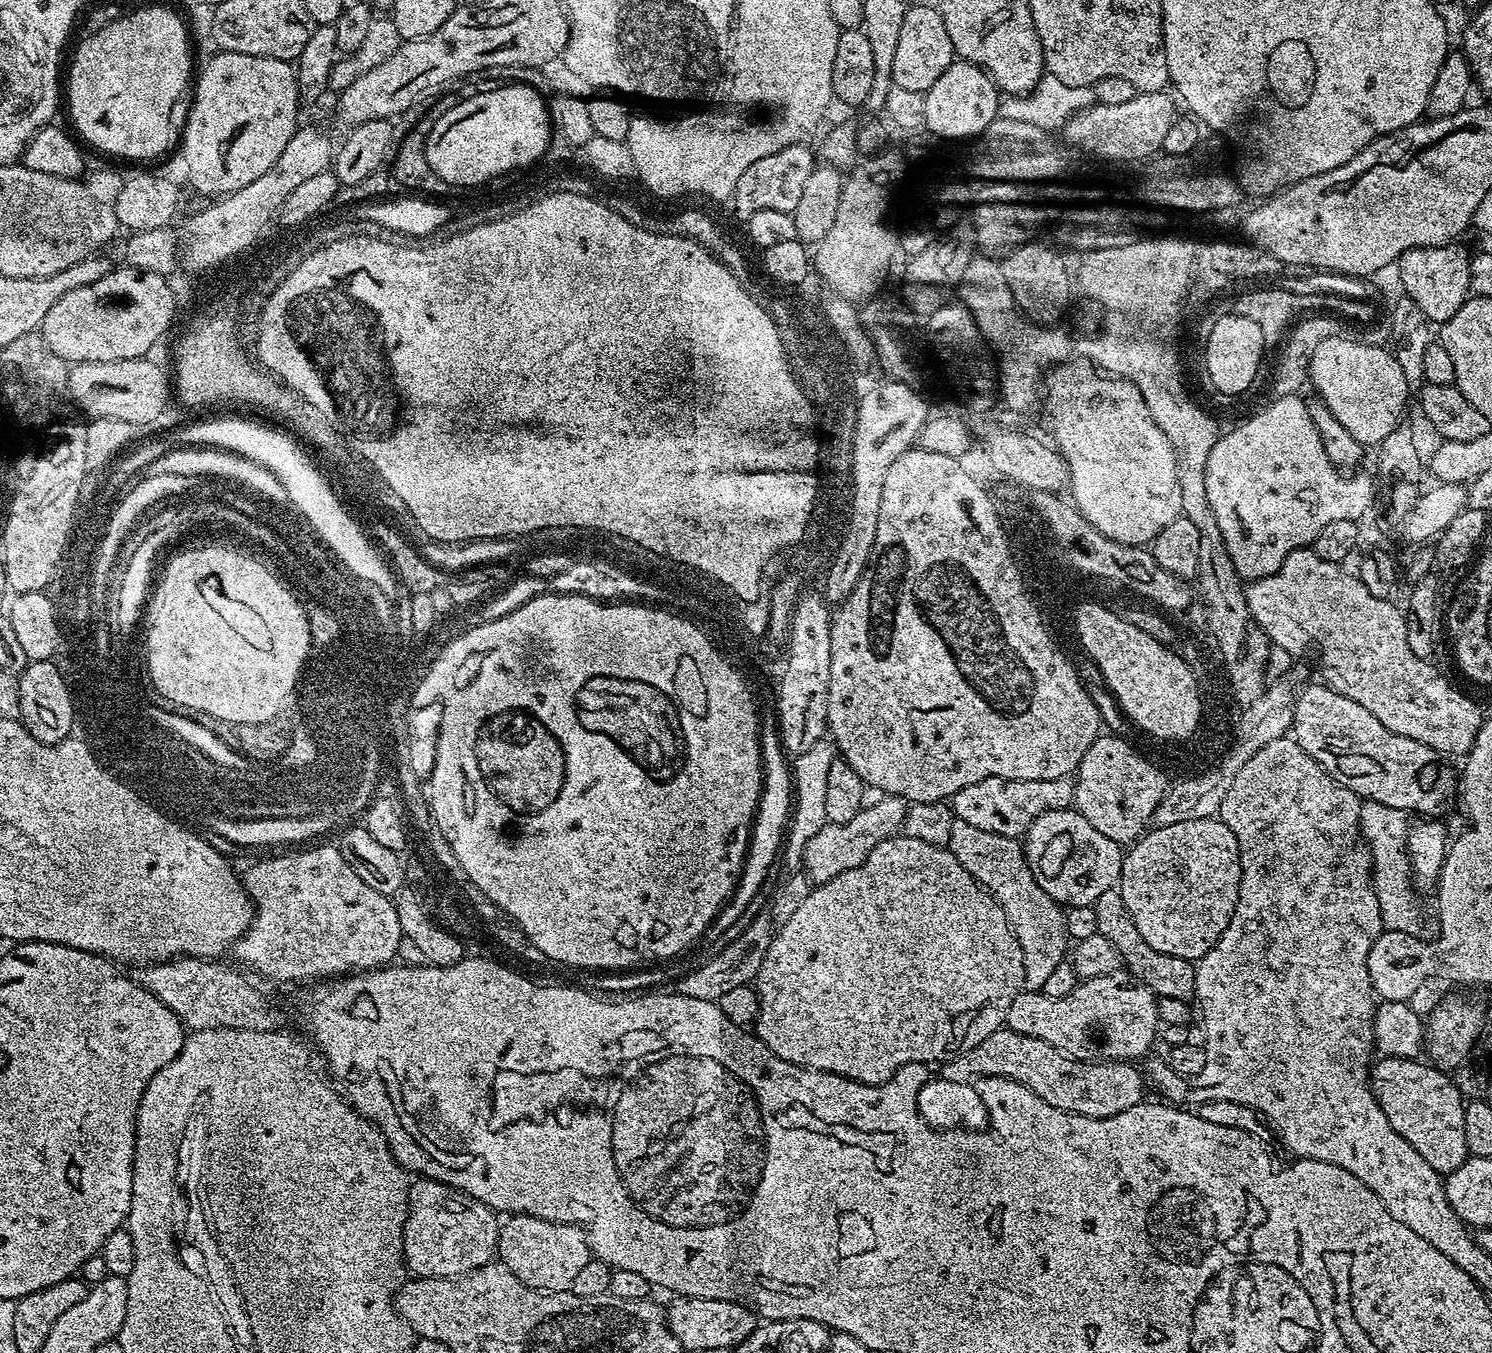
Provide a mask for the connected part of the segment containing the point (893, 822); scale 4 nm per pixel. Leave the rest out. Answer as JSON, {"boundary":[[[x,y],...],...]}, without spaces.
{"boundary":[[[887,794],[881,795],[879,799],[877,804],[869,803],[861,807],[859,812],[851,813],[844,825],[825,823],[818,834],[804,843],[802,868],[813,885],[825,884],[846,870],[854,870],[863,864],[874,846],[901,831],[906,811],[905,801]]]}

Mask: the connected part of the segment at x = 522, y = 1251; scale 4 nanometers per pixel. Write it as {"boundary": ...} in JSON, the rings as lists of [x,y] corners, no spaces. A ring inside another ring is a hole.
{"boundary":[[[512,1214],[507,1217],[504,1229],[498,1232],[499,1259],[526,1286],[538,1292],[566,1292],[571,1289],[575,1275],[590,1258],[590,1249],[583,1231],[575,1224],[556,1224],[552,1220],[539,1220],[537,1216]]]}

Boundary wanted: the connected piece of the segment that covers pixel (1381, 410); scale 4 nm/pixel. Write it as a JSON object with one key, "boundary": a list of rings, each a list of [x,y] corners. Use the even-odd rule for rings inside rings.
{"boundary":[[[1331,336],[1314,350],[1314,358],[1310,362],[1310,384],[1316,387],[1315,395],[1324,401],[1324,405],[1358,438],[1358,442],[1365,446],[1379,446],[1401,423],[1404,412],[1404,403],[1410,399],[1406,378],[1399,368],[1395,355],[1387,347],[1375,348],[1369,344],[1360,344],[1356,339],[1347,336]]]}

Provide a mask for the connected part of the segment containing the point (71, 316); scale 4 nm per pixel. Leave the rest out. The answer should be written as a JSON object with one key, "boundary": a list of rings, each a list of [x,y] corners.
{"boundary":[[[117,267],[90,286],[70,290],[46,314],[44,341],[66,362],[106,363],[141,359],[164,336],[176,312],[176,296],[163,275],[134,267]]]}

